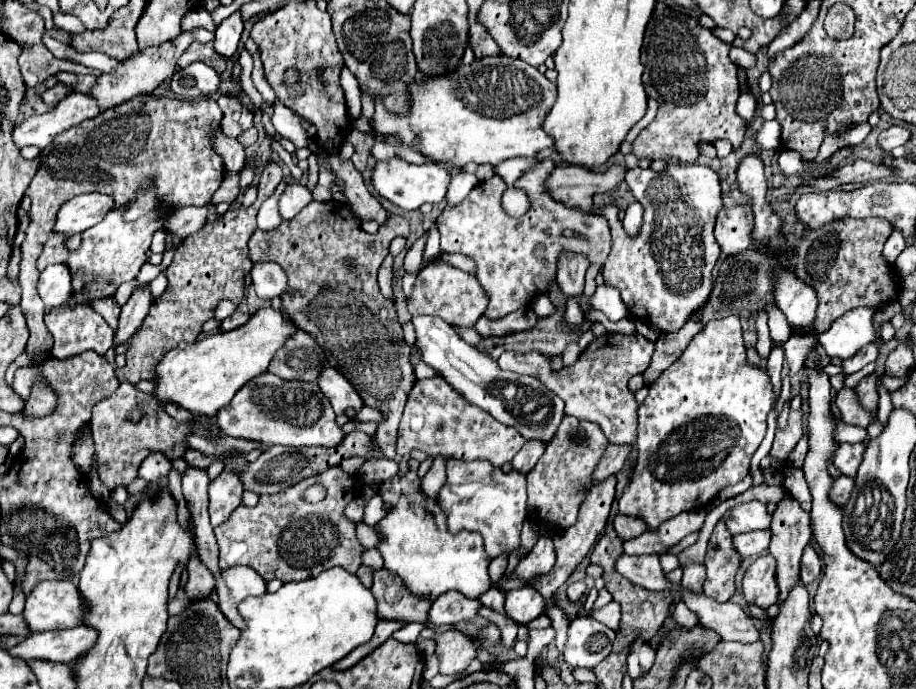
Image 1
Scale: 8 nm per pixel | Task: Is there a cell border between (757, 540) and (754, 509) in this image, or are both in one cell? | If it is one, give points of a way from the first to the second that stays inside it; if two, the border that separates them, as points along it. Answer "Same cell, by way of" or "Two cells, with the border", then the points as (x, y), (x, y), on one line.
Two cells, with the border (733, 536), (738, 536), (742, 533), (749, 533), (752, 531), (759, 531), (771, 528)

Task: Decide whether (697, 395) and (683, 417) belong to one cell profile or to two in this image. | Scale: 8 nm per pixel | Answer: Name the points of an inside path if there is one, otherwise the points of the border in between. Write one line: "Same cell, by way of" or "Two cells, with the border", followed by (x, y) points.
Same cell, by way of (682, 417)

